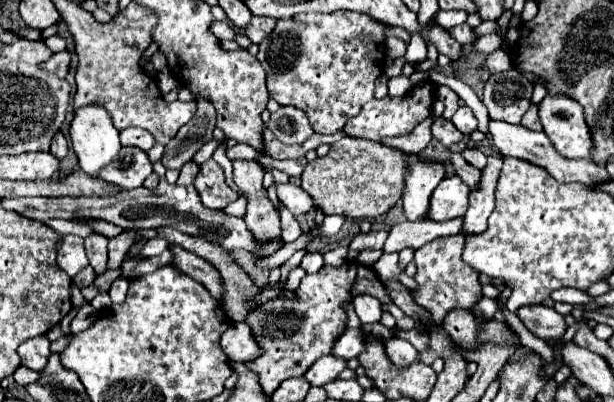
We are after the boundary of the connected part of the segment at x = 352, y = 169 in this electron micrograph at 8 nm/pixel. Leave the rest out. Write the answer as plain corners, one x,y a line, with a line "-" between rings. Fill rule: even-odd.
342,137
332,143
326,157
318,157
306,165
302,173
302,189
312,195
314,205
326,215
344,217
380,217
386,215
404,191
404,173
408,171
410,155
366,139

